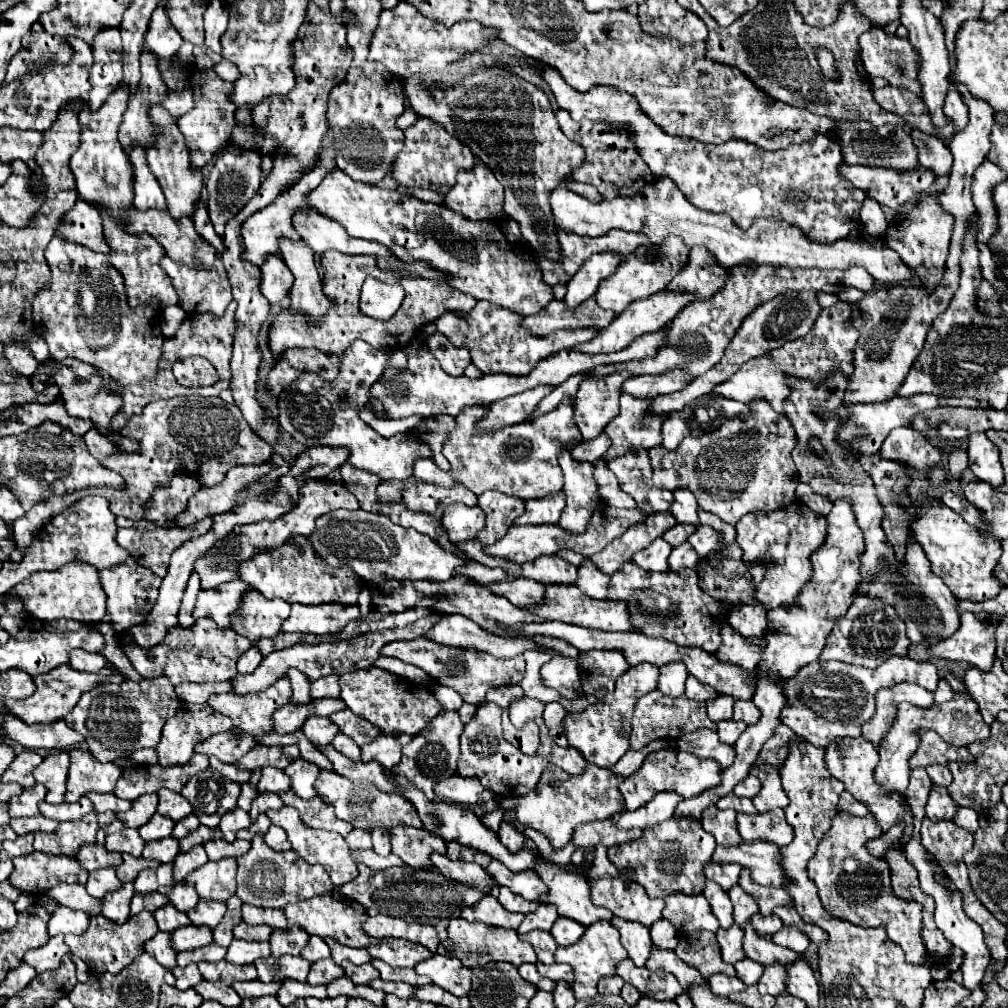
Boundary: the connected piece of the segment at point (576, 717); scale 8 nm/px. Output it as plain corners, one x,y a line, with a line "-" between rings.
641,664
629,668
619,680
613,692
605,694
605,698
587,706
583,712
567,712
565,722
561,722
561,730
569,740
569,746
577,748
587,762
593,762
601,768
613,768
617,760
629,750
629,734
631,734
631,718
637,704
637,698
653,692
657,688
659,668
653,664

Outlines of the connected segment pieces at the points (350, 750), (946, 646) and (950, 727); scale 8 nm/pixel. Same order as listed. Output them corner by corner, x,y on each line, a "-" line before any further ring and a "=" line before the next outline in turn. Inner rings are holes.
337,734
331,744
333,744
333,748
335,748
337,752
345,754
347,758
353,758
355,762
361,760
361,750
355,746
355,742
353,742
351,738
347,738
347,736
343,736
343,734
=
965,612
961,616
961,624
953,636
941,640
933,648
925,646
925,644
911,644
907,650
907,656
917,662
931,662
935,658
937,660
963,660
967,664
981,668
981,670
989,670
993,664
993,658
995,658
995,628
997,628
997,620
989,618
987,614
=
947,672
943,676
945,682
949,682
949,686
953,688
953,698
949,702
945,702
945,706
929,706
929,708
919,708
919,706
913,706
909,702
903,702
899,706
899,712
897,712
897,722
893,724
891,732
883,738
881,742
881,748
879,748
879,764
877,764
877,770
875,770
875,778
877,782
883,786
885,792
893,790
895,794
905,794
907,790
907,784
909,784
909,764
907,760
911,758
911,754
917,750
919,746
919,738
917,738
917,732
921,728
929,728
929,730
935,730
945,742
953,744
953,746
967,746
971,742
977,742
977,740
985,740
989,738
989,726
983,722
981,714
979,714
979,708
977,708
977,702
969,696
969,692
965,690
965,684
961,678
957,678
953,672

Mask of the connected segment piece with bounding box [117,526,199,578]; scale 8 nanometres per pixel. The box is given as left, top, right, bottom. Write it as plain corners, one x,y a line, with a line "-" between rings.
197,526
185,528
157,528
157,530
139,530
139,528
119,528
117,544
121,544
137,562
157,576
165,576
169,566
169,556
175,548
185,544
191,538
197,538

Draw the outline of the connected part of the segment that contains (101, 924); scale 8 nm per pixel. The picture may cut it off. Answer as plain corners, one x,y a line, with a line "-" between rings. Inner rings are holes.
151,912
135,914
121,926
115,922
109,922
105,916
91,916
87,932
79,934
79,936
73,936
73,934
65,936
65,944
69,946
71,954
79,956
89,966
91,972
95,972
95,974
101,974
101,972
117,974
125,966
133,964
143,954
143,944
147,940
151,940
157,932
159,932
159,928
157,928
157,922
155,922

